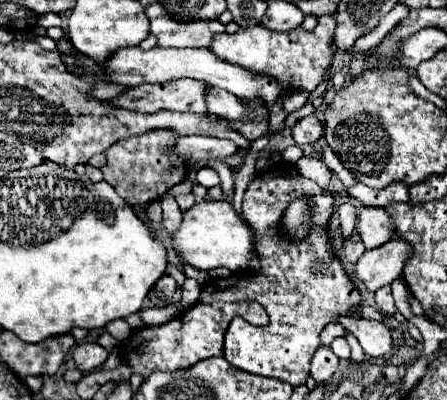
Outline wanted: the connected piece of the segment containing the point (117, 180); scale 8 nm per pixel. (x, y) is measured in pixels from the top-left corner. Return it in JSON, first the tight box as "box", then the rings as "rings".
{"box":[104,130,188,206],"rings":[[[152,130],[142,136],[118,140],[104,152],[104,180],[110,182],[110,186],[124,198],[124,202],[128,202],[128,206],[150,204],[162,198],[172,186],[186,180],[188,164],[186,160],[180,160],[178,156],[170,154],[172,146],[176,146],[176,134],[172,134],[170,130]]]}

